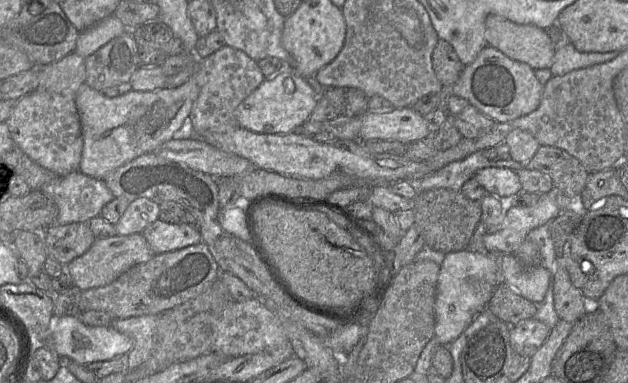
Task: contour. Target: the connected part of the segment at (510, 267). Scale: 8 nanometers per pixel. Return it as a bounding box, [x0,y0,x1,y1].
[499,254,550,305]

